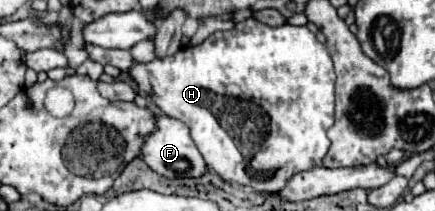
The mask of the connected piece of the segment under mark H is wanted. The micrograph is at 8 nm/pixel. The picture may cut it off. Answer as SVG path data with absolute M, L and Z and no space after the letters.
M253 17L237 23L233 29L229 31L217 31L213 35L209 35L201 45L197 47L181 47L175 55L165 57L165 59L155 59L147 65L143 63L135 63L129 69L131 77L137 81L139 91L145 91L147 97L151 97L151 101L169 117L175 117L179 121L183 121L185 125L191 127L191 137L197 143L201 155L205 157L205 163L211 171L215 171L223 181L235 181L239 185L249 185L255 191L263 193L263 195L275 195L279 193L289 177L301 173L301 171L309 171L321 165L325 153L329 151L329 137L327 137L327 129L333 125L333 105L335 105L335 73L333 73L333 61L331 55L327 51L327 47L323 43L317 41L317 37L307 29L307 27L295 27L289 23L283 23L279 27L269 27L263 25L259 21L255 21Z

